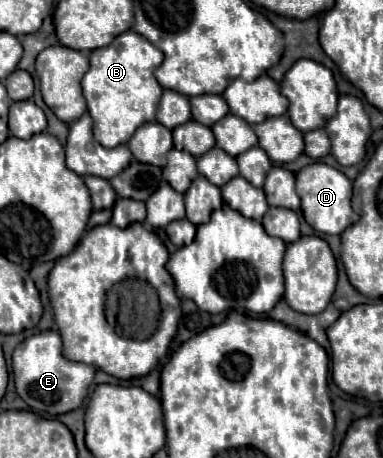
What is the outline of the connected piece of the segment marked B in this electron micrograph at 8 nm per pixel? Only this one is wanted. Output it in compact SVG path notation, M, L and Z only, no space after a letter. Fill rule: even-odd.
M133 30L123 32L111 46L93 50L89 54L91 68L81 80L83 96L87 100L89 114L95 122L95 140L103 148L115 148L127 144L131 134L147 122L155 120L157 104L163 94L163 88L155 80L153 72L163 62L163 52L147 42L143 36Z

